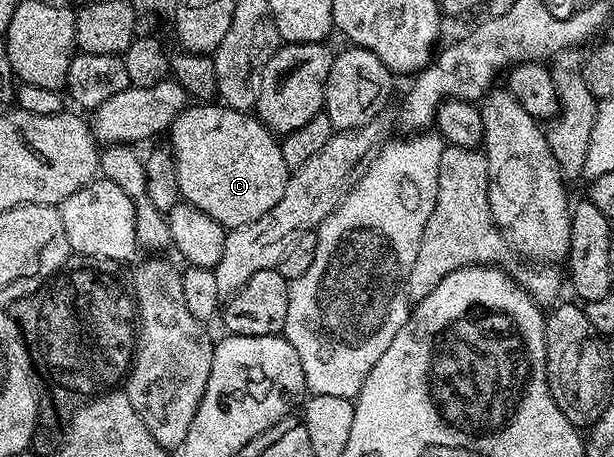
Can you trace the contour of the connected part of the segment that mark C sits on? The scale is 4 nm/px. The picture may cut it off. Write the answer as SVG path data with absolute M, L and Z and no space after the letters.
M193 103L174 119L167 130L168 137L175 159L180 200L199 207L199 211L211 215L211 219L225 226L226 230L238 229L267 215L267 211L283 199L283 191L287 191L291 171L287 163L283 163L281 142L252 112L230 109L220 103Z

